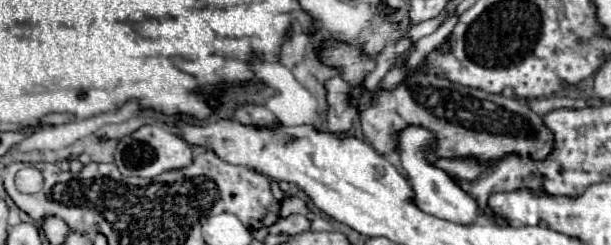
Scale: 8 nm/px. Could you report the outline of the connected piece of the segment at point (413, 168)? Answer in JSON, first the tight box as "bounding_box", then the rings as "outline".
{"bounding_box":[398,127,478,225],"outline":[[[408,127],[404,129],[402,133],[398,133],[398,151],[402,155],[402,165],[408,173],[408,181],[416,193],[414,201],[416,205],[430,213],[430,215],[436,215],[440,219],[448,219],[452,223],[462,223],[462,225],[470,225],[470,223],[476,223],[478,221],[478,205],[476,201],[464,193],[442,169],[436,169],[434,165],[430,165],[430,143],[434,141],[434,135],[422,127]]]}

